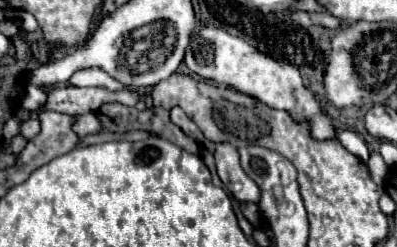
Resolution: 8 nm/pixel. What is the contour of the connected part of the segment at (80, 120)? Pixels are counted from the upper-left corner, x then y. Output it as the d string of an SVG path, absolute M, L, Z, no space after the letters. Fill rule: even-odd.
M87 112L87 114L77 114L71 128L83 138L83 136L87 136L87 134L99 132L99 130L101 130L101 124L99 124L99 118L97 118L93 112Z

